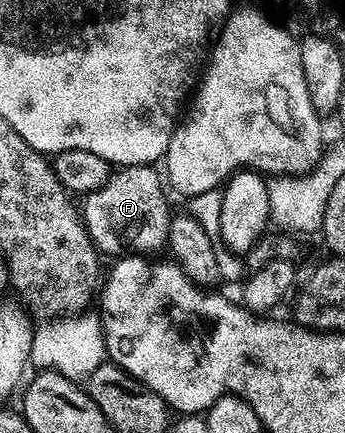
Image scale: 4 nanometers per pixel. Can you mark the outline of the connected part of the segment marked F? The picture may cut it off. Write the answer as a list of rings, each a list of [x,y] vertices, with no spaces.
[[[150,164],[123,166],[111,173],[110,179],[99,190],[85,195],[83,202],[86,203],[80,206],[82,221],[86,224],[90,239],[103,255],[118,254],[127,246],[127,251],[146,256],[149,250],[166,246],[172,209],[166,203],[167,191],[164,189],[163,175],[159,171],[157,174],[154,169]]]

